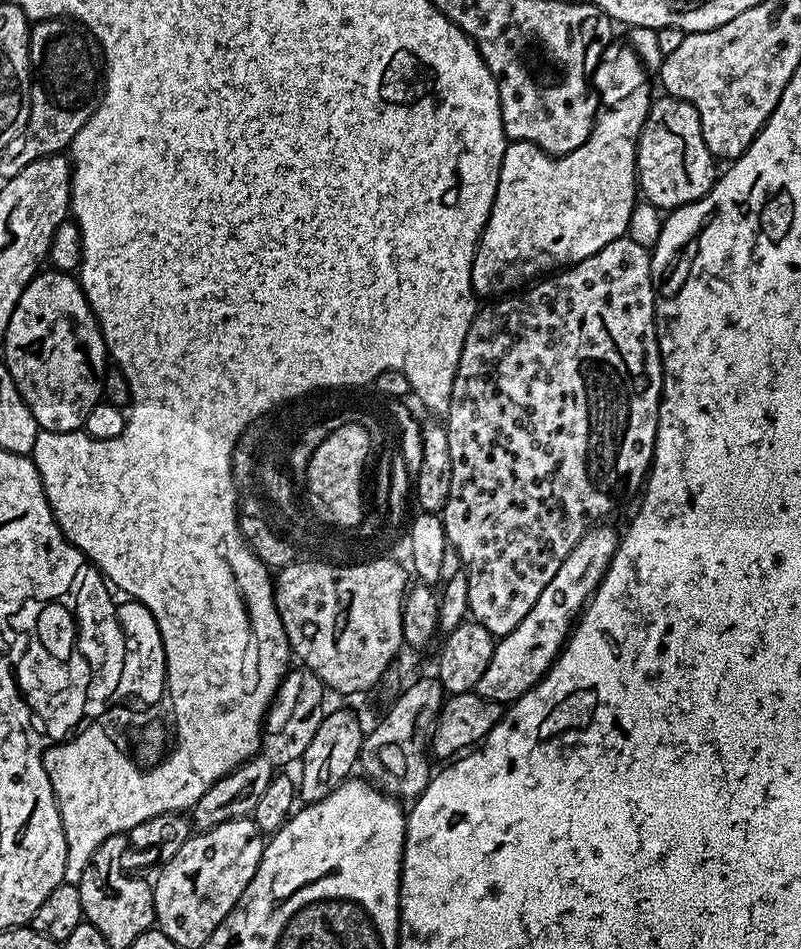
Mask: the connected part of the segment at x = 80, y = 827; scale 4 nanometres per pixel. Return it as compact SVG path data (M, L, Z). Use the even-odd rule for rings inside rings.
M88 732L88 736L80 736L76 744L56 748L56 752L45 748L42 755L46 778L50 778L62 830L66 834L64 879L67 883L79 885L86 862L90 862L94 850L98 850L106 838L128 834L139 823L146 822L146 798L152 790L162 786L162 782L154 782L152 774L140 776L140 772L136 772L136 768L132 768L132 764L108 744L108 740L104 740L101 732Z

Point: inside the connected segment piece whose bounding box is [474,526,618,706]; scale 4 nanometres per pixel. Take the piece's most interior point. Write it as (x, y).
(521, 658)

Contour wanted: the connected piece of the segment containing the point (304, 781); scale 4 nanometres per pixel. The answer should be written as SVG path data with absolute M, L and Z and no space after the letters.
M329 711L325 715L310 746L306 746L299 765L298 796L304 804L313 804L326 798L326 794L338 790L338 786L342 786L357 771L365 735L366 728L360 725L360 720L354 713Z

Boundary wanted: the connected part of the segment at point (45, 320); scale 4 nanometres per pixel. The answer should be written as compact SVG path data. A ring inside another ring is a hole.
M41 271L28 283L26 290L22 290L22 298L18 298L18 306L14 306L14 314L10 314L10 322L6 326L6 334L2 337L2 344L4 344L2 362L10 370L10 378L14 378L14 386L18 386L18 394L22 394L30 414L34 414L37 429L45 432L74 432L85 427L87 415L90 414L96 404L101 403L104 394L103 378L110 357L108 355L108 347L105 346L104 339L100 333L100 325L96 323L96 316L88 305L86 294L80 288L79 279L75 275L66 272L47 271Z

